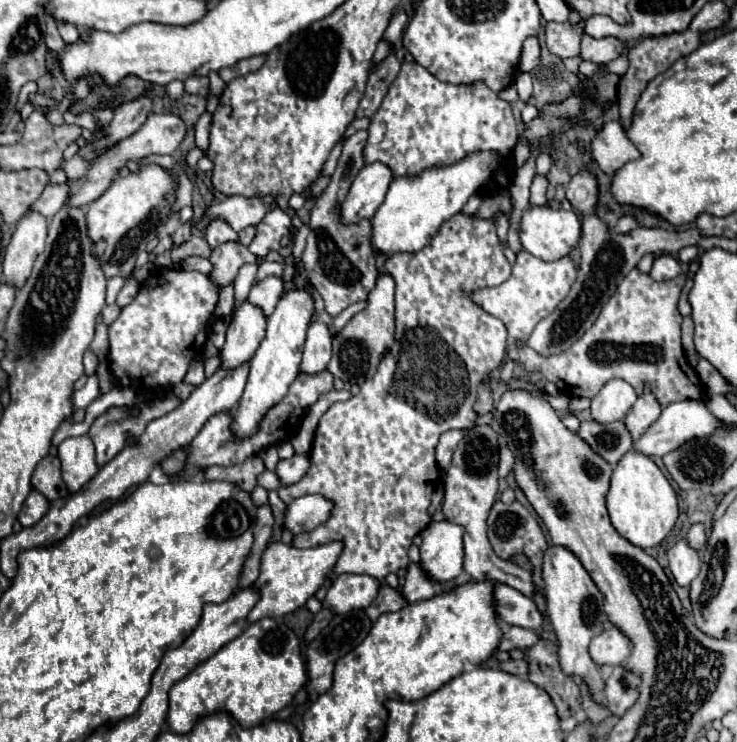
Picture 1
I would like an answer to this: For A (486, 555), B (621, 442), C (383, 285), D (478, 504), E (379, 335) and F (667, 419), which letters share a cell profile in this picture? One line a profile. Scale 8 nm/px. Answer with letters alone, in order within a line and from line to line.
A D
B
C E
F

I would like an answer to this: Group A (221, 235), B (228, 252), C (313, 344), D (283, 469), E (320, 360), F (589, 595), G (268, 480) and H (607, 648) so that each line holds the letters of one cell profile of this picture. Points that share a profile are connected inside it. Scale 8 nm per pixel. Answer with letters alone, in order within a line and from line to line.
A
B
C E
D
F
G
H

